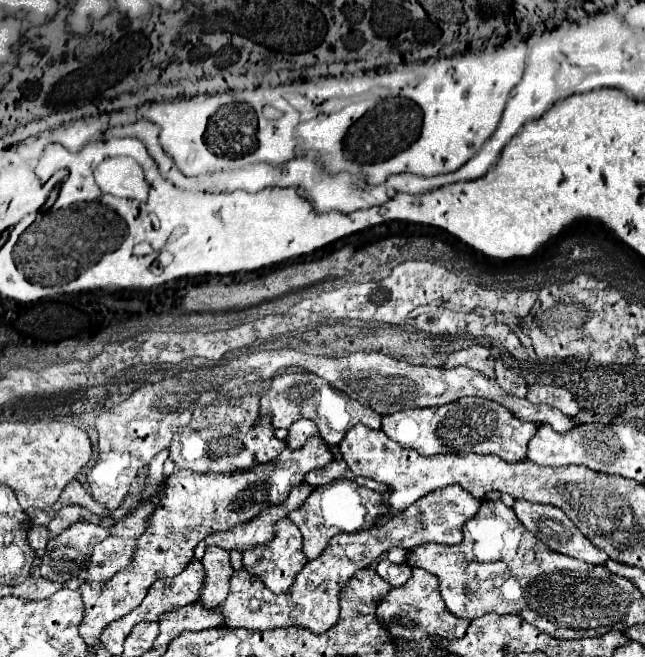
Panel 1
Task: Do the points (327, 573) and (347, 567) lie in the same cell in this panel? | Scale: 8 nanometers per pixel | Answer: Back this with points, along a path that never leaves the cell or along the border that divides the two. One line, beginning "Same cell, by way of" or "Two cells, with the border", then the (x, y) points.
Same cell, by way of (345, 567)

